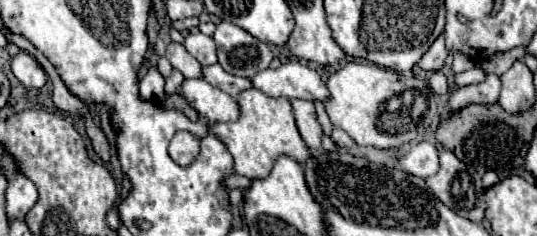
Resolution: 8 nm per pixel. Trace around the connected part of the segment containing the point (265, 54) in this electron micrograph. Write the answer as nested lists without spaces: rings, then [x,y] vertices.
[[[230,21],[218,23],[214,41],[218,47],[218,63],[222,65],[222,69],[246,79],[266,69],[274,57],[266,43],[258,41]]]

